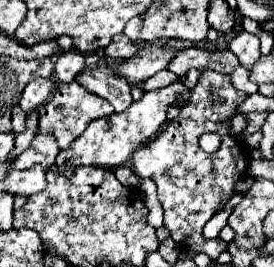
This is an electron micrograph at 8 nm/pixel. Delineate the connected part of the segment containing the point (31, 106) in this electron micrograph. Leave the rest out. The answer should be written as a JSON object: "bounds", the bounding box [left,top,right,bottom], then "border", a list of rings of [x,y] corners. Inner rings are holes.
{"bounds":[20,79,52,113],"border":[[[34,79],[22,93],[20,107],[26,113],[32,113],[36,107],[44,105],[52,93],[52,79]]]}

